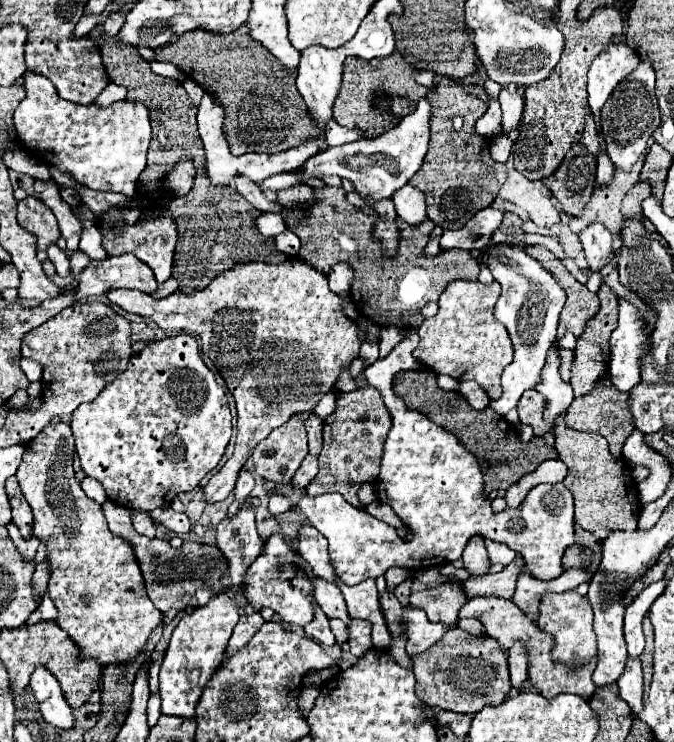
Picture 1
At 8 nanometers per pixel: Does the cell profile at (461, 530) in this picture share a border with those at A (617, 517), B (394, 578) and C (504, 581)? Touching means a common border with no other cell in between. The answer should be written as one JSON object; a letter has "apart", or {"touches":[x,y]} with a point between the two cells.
{"A":{"touches":[573,500]},"B":{"touches":[399,567]},"C":{"touches":[514,559]}}

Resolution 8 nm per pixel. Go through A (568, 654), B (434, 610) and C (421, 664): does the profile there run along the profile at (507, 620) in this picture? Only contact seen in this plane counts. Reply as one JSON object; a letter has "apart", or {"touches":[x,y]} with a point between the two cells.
{"A":{"touches":[554,646]},"B":{"touches":[461,607]},"C":{"touches":[496,641]}}

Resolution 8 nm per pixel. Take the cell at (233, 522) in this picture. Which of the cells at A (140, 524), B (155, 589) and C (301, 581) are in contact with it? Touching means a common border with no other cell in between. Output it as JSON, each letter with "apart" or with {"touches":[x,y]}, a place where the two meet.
{"A":"apart","B":{"touches":[225,559]},"C":{"touches":[250,564]}}

